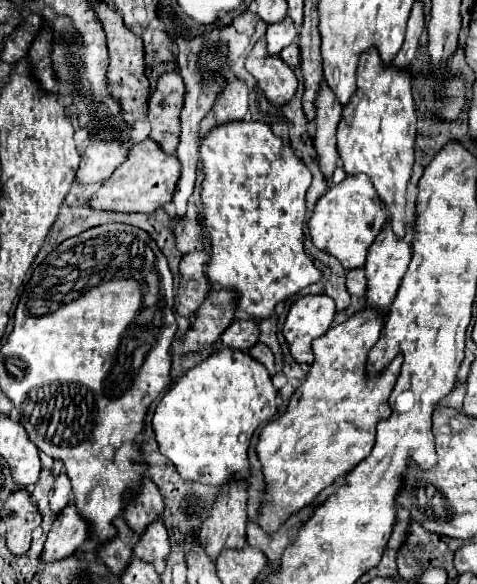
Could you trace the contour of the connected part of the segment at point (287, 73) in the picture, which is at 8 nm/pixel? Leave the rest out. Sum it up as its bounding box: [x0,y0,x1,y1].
[245,39,299,107]

